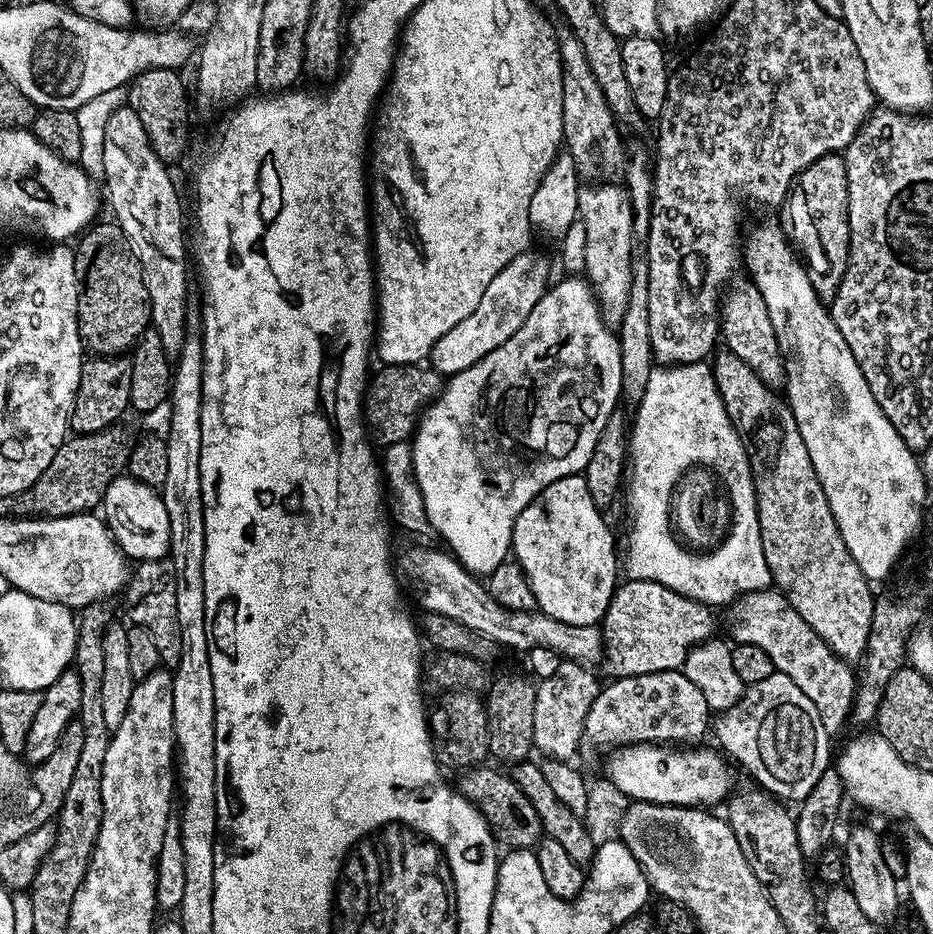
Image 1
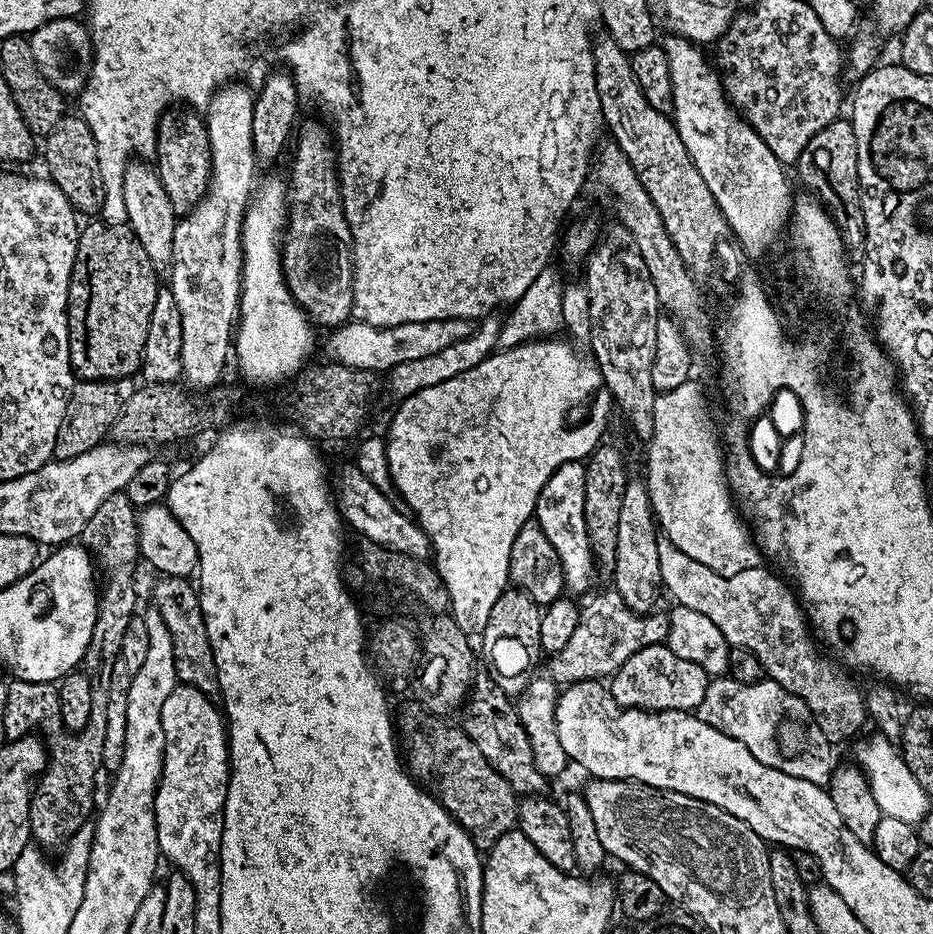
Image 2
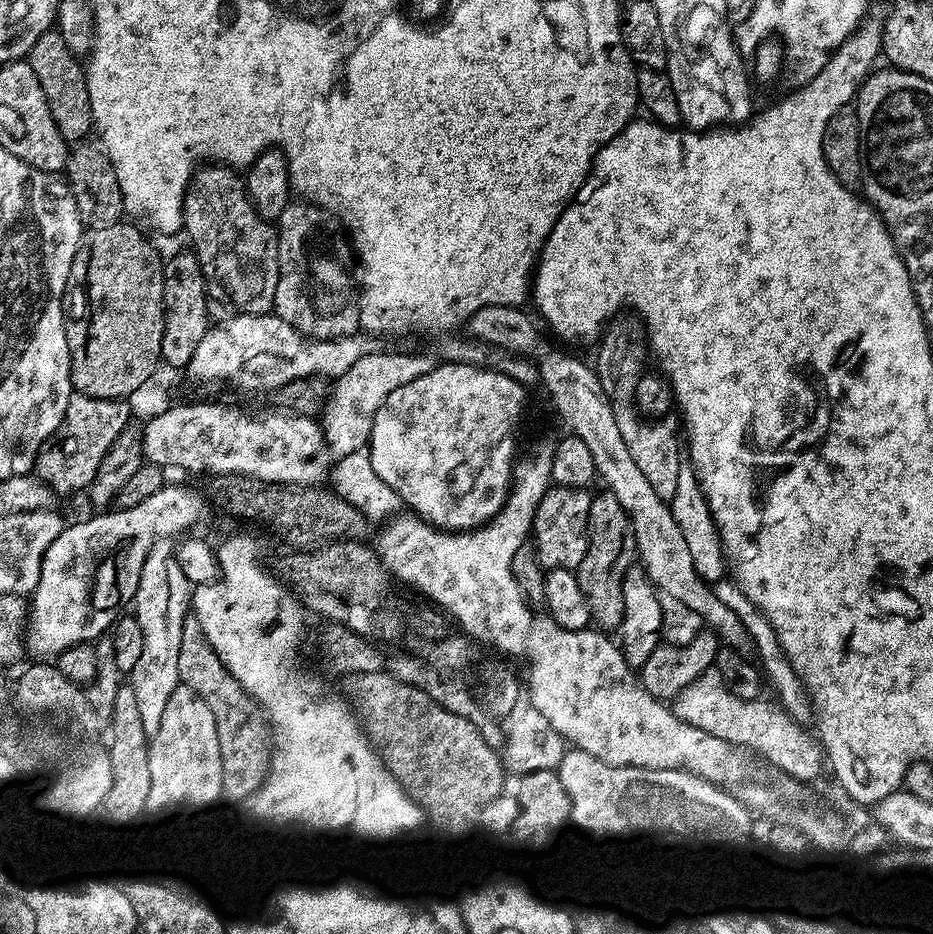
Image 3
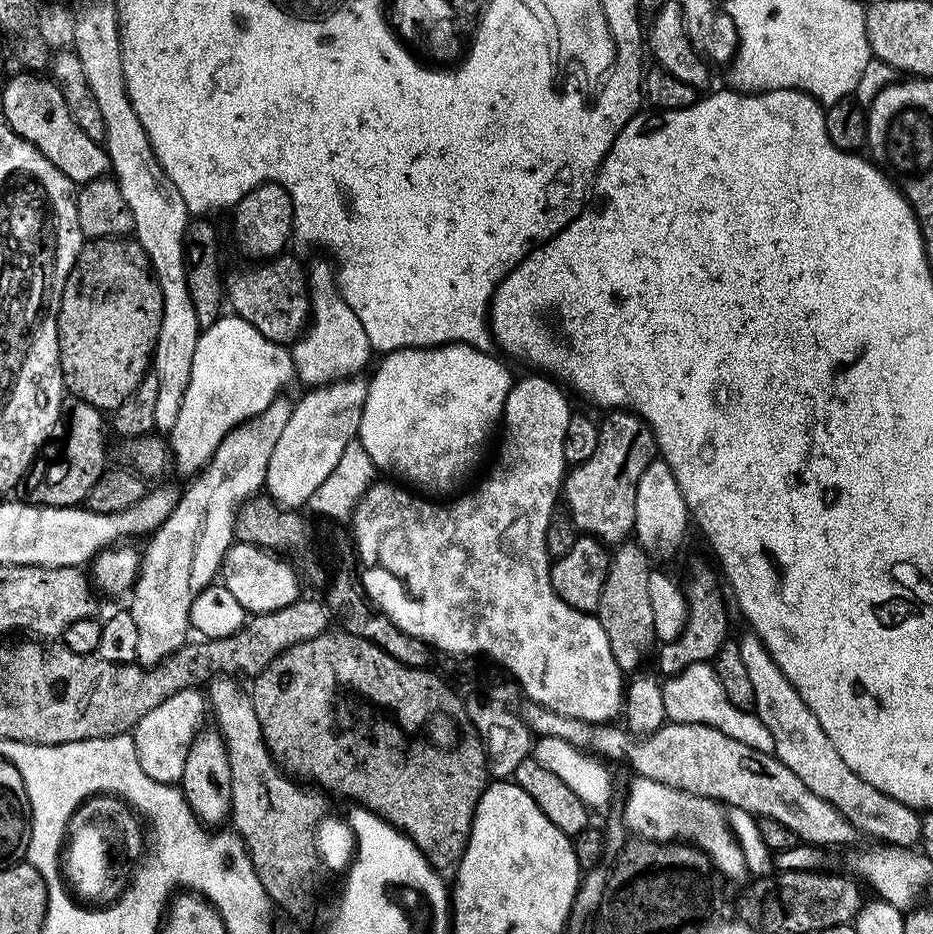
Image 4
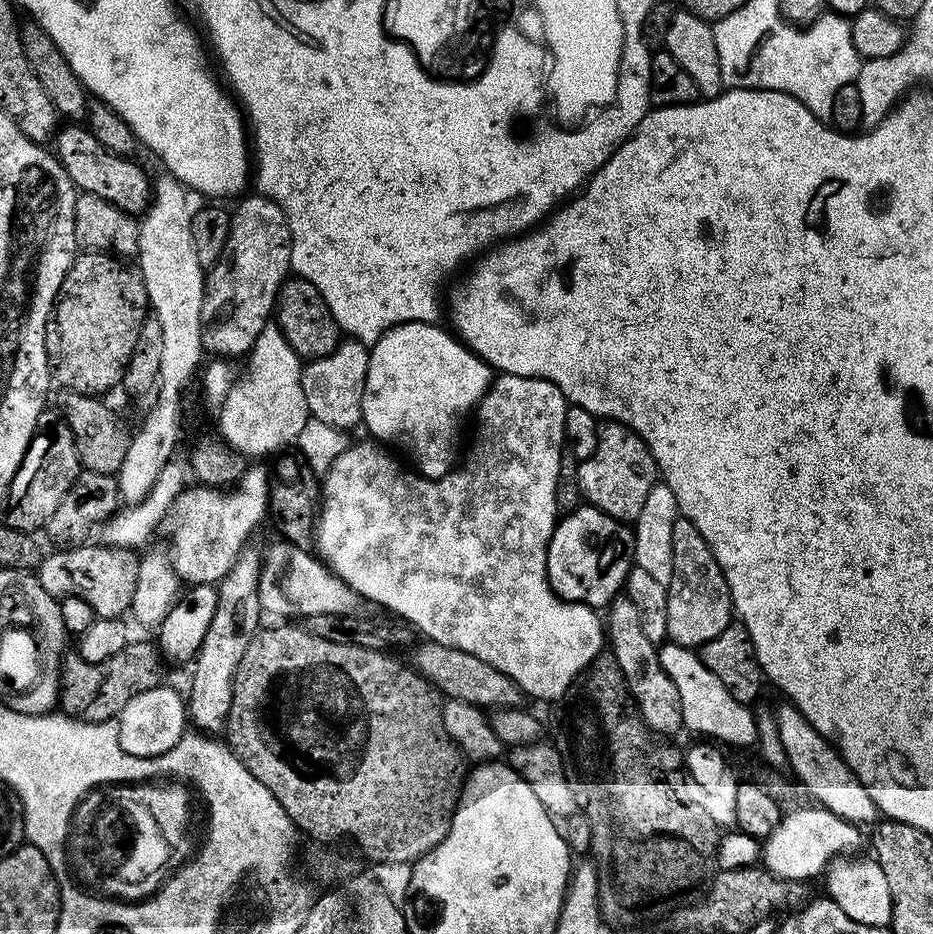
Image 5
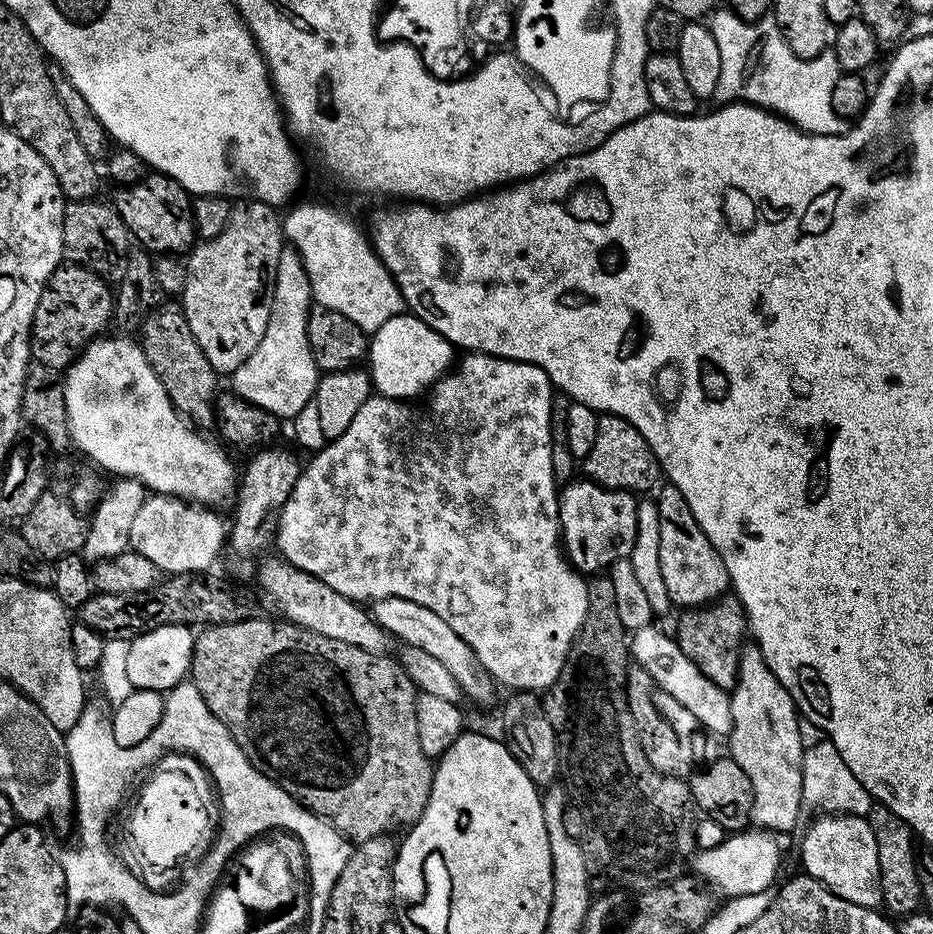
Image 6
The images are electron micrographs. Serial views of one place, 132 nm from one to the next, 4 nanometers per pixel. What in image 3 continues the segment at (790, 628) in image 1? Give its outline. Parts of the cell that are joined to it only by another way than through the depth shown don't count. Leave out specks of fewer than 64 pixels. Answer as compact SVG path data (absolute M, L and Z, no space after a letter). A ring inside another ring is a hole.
M723 580L717 583L716 596L724 605L729 606L740 622L744 631L749 636L749 641L756 646L756 650L760 656L759 663L762 665L763 673L770 683L770 686L776 690L780 700L780 706L793 721L800 727L807 727L813 723L815 712L812 709L812 701L808 696L807 690L795 674L793 667L790 666L789 660L781 650L780 643L777 640L777 634L769 620L762 614L759 607L752 603L749 596L743 588L730 580Z

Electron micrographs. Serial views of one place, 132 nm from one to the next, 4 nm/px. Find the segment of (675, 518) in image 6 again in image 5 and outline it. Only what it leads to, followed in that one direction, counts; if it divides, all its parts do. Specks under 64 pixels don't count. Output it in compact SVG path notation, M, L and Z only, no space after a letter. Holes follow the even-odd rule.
M677 518L673 526L673 577L667 589L666 630L668 631L667 639L671 643L698 650L706 642L718 638L718 634L722 634L722 630L726 630L729 624L733 623L734 609L730 586L718 566L718 558L714 558L706 538L698 534L698 526L694 526L694 522L683 518Z

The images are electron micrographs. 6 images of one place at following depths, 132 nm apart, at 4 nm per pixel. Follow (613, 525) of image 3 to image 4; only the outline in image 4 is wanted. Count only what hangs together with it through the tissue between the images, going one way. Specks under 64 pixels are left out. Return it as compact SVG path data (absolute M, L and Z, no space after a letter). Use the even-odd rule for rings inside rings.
M637 542L615 545L608 561L606 582L602 586L598 619L610 642L610 654L618 662L621 673L632 674L641 666L648 647L654 644L654 614L650 610L650 574L653 565L648 565L649 553Z

